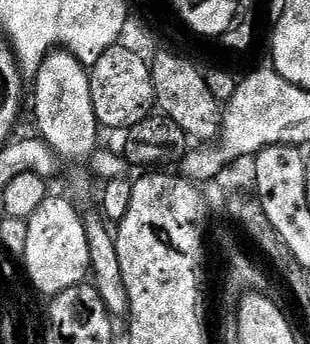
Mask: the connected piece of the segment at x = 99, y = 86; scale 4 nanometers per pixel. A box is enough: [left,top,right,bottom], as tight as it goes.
[91,44,156,128]

